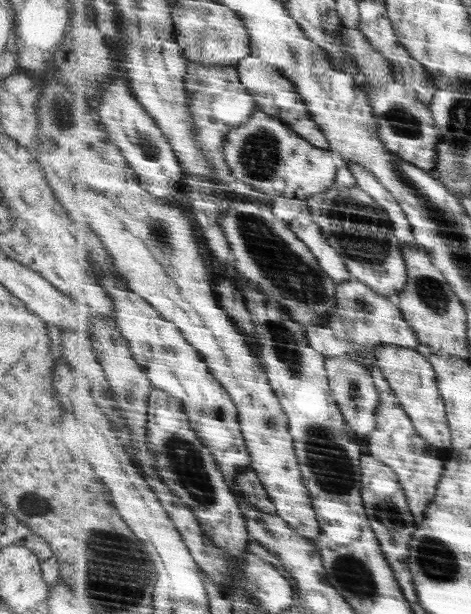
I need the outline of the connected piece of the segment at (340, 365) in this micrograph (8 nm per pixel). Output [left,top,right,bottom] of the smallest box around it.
[326,356,382,441]

